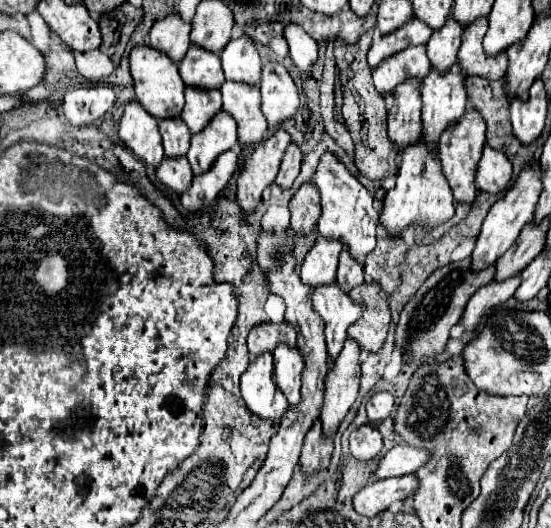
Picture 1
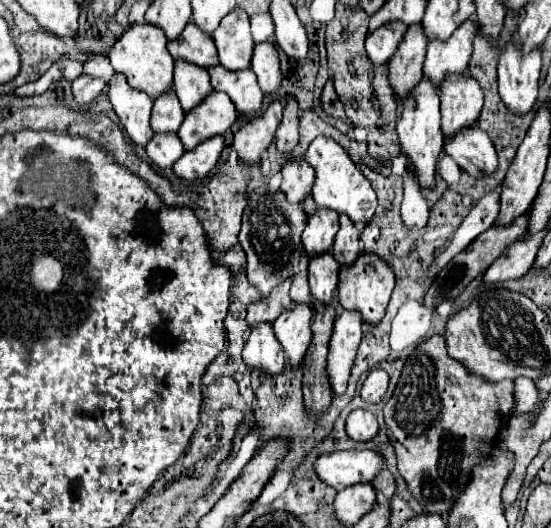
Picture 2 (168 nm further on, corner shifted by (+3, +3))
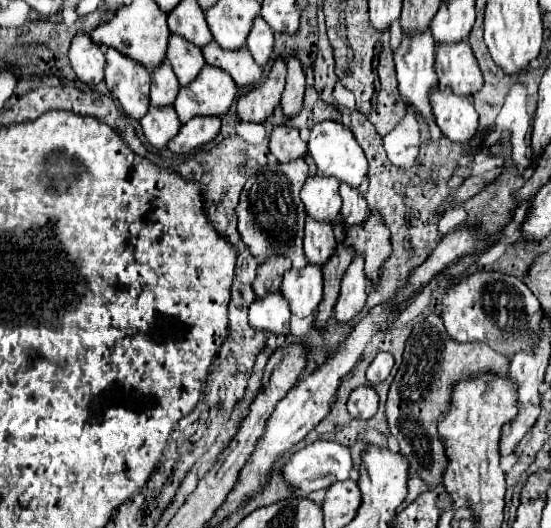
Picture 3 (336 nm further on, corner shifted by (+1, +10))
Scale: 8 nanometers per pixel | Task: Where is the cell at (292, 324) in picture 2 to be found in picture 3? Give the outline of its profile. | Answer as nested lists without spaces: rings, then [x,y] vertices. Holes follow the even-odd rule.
[[[307,264],[301,270],[287,270],[283,274],[281,292],[289,300],[293,316],[313,318],[321,298],[323,298],[323,270],[321,266]]]

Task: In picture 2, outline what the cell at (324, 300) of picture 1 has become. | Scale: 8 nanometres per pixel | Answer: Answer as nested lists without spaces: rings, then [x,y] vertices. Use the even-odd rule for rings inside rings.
[[[331,253],[309,261],[309,287],[315,301],[331,305],[335,291],[339,289],[339,265],[335,265]]]

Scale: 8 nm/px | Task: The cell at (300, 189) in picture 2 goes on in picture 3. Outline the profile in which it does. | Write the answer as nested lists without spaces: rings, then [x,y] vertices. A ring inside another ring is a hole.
[[[279,124],[271,132],[269,150],[279,162],[291,162],[291,160],[305,156],[307,144],[299,138],[297,128],[289,128],[285,124]]]

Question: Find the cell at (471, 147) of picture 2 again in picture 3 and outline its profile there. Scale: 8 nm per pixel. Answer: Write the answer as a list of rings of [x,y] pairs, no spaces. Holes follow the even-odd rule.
[[[437,84],[429,92],[429,102],[437,126],[451,142],[467,142],[475,136],[479,116],[467,98],[453,94],[451,88],[441,90]]]

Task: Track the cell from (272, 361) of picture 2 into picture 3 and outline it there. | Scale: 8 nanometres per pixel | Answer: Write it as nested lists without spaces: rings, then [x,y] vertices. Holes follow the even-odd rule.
[[[281,292],[255,298],[249,304],[249,322],[255,326],[255,330],[267,330],[285,336],[289,332],[289,318],[289,304]]]

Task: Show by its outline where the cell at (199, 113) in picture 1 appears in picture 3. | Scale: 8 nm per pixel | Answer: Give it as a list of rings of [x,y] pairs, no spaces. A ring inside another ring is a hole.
[[[177,34],[169,36],[167,60],[173,66],[179,84],[189,84],[201,72],[201,66],[205,66],[205,60],[201,58],[201,48],[193,46],[193,42]]]

